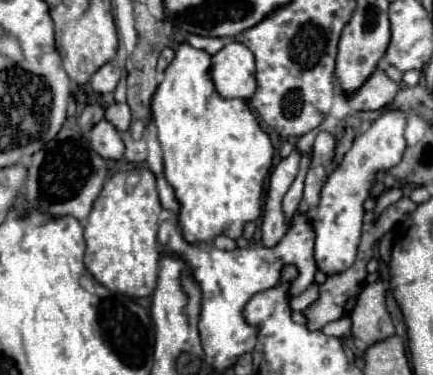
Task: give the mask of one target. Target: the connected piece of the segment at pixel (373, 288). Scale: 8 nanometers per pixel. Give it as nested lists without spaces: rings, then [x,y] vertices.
[[[381,280],[367,284],[361,290],[357,304],[351,312],[351,322],[351,336],[359,350],[365,350],[373,342],[395,334],[391,316],[385,306],[385,284]]]

